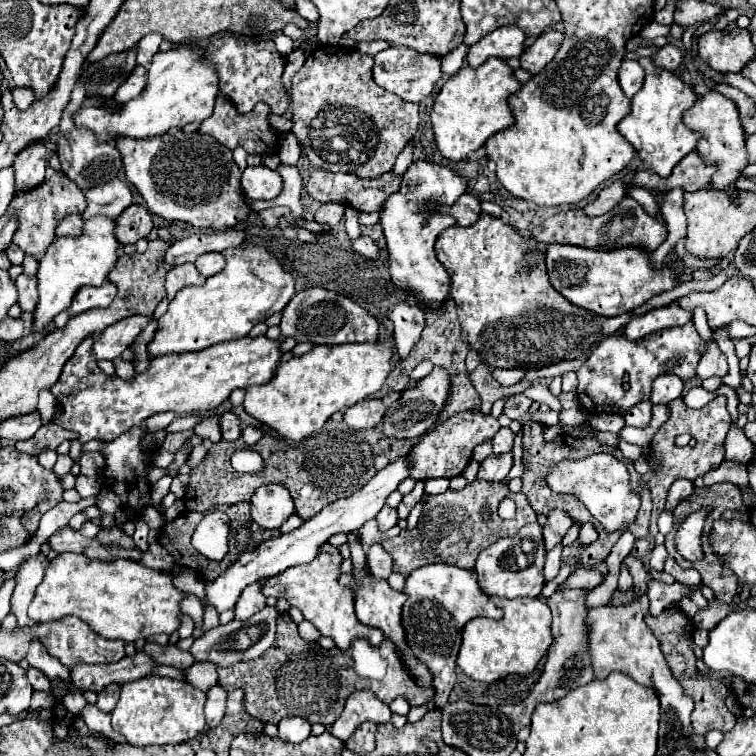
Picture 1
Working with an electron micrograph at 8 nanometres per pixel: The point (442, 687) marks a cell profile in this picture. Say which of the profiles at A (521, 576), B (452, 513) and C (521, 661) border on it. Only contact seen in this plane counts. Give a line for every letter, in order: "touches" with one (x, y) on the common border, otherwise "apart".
A: touches (478, 583)
B: touches (437, 562)
C: touches (479, 617)

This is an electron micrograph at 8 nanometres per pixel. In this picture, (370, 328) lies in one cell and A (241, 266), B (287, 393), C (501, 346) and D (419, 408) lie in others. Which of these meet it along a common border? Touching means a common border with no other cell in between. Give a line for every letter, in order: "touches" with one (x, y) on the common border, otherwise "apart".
A: touches (288, 302)
B: touches (348, 342)
C: apart
D: apart

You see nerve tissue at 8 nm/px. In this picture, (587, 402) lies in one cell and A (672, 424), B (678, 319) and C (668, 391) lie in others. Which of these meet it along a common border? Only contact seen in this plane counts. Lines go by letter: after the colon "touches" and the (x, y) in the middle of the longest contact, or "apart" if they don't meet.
A: apart
B: touches (655, 331)
C: touches (664, 374)

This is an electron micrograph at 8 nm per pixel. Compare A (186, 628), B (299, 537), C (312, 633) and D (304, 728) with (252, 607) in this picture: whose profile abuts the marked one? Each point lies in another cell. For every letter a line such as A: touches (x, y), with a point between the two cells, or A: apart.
A: apart
B: touches (243, 589)
C: apart
D: apart

